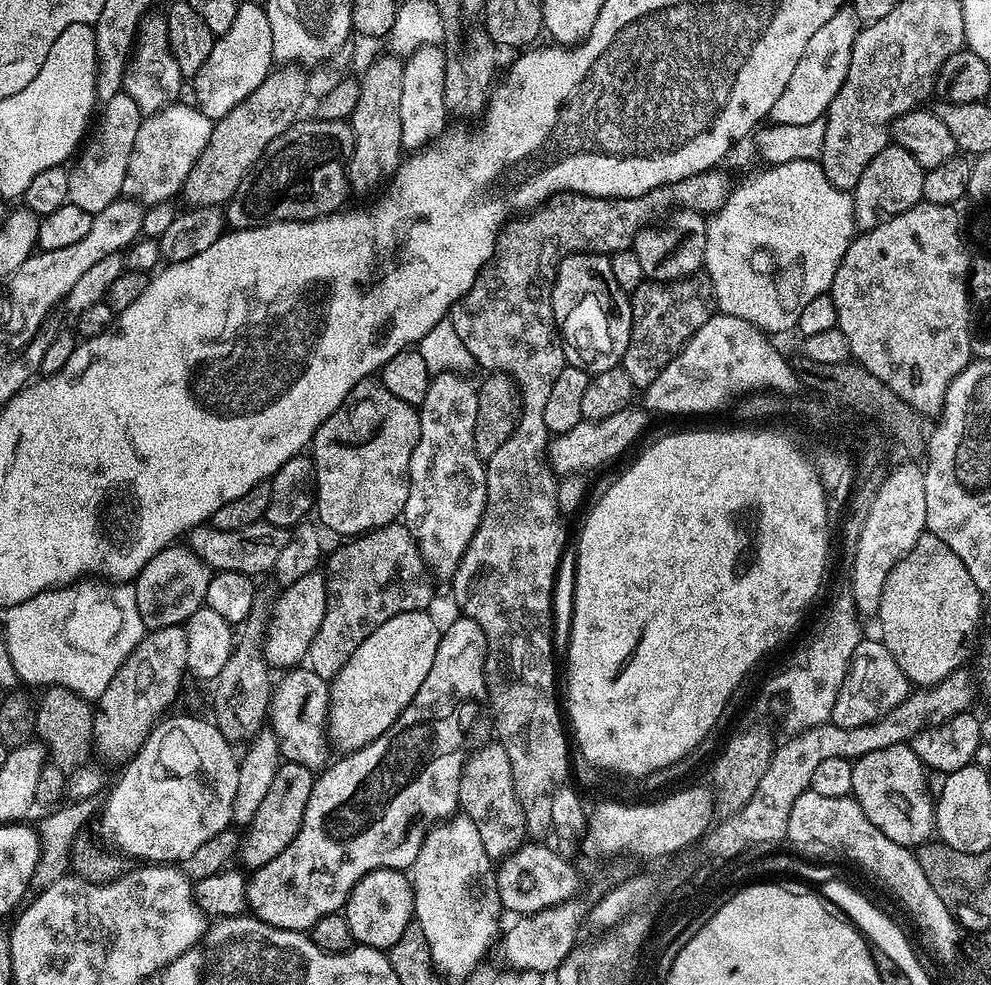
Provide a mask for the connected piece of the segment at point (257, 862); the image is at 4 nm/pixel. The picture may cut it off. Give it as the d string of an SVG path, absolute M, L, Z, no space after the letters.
M287 762L281 763L280 769L274 776L274 782L266 793L266 798L262 799L258 812L254 814L251 824L247 825L242 836L238 856L239 859L244 859L249 867L247 869L255 870L266 866L270 858L278 858L278 854L282 854L282 850L286 850L286 846L294 842L302 826L303 815L306 814L306 804L310 802L313 779L313 769Z

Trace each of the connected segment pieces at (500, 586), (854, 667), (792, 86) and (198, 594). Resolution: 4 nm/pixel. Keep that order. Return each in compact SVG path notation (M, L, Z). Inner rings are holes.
M558 192L549 196L543 204L531 209L527 214L517 215L520 216L517 220L509 219L501 227L500 235L496 237L496 248L492 252L491 258L484 263L483 268L474 278L470 290L466 290L466 294L462 294L462 298L458 298L458 302L454 302L450 313L454 330L458 330L458 338L462 338L462 346L466 346L466 350L470 350L473 361L477 365L481 364L482 367L489 368L487 370L489 373L503 374L509 377L512 383L515 384L516 391L520 394L520 416L516 419L514 430L510 434L510 438L506 438L506 442L502 442L502 446L498 446L498 450L494 450L494 454L486 462L488 505L484 508L484 517L480 520L474 538L468 543L468 549L464 551L464 557L460 560L460 565L457 566L455 574L451 576L450 584L452 584L452 596L456 599L457 606L460 607L459 611L463 615L469 616L474 622L478 622L478 626L482 626L482 630L486 634L488 653L486 654L484 677L488 686L487 703L492 704L492 720L496 723L496 736L500 739L497 741L499 747L506 750L506 758L510 758L510 774L514 782L514 794L518 798L520 809L524 812L528 836L532 838L542 837L540 835L544 831L553 827L551 796L556 788L563 785L570 776L570 736L566 731L565 721L562 719L561 701L560 704L556 701L556 656L552 653L552 591L556 588L556 571L559 570L560 559L564 556L565 521L562 519L556 505L556 484L554 483L553 473L546 470L545 461L544 464L540 461L543 456L545 459L546 449L550 444L550 433L546 426L546 418L542 418L542 410L546 410L546 394L550 394L550 386L554 386L554 378L558 378L558 374L562 374L562 370L566 367L566 360L564 360L566 345L559 328L556 327L556 319L552 309L552 287L556 281L556 268L566 257L574 255L576 252L590 252L590 246L600 242L600 238L598 238L600 220L606 220L606 210L608 210L604 202L610 201L612 199L608 196L587 196L581 192Z
M879 638L861 639L852 655L848 673L842 682L842 690L838 690L831 723L843 728L873 724L886 714L890 714L890 710L894 710L902 703L907 698L909 691L910 685L906 674L902 674L898 662L894 662L894 654L886 650L883 640Z
M842 10L821 26L810 38L802 58L798 58L798 66L794 66L794 75L786 82L786 90L770 106L768 120L782 126L803 126L815 120L823 120L830 102L834 102L834 94L842 90L842 82L846 82L846 70L850 66L850 54L856 41L858 19L852 10Z
M168 545L134 578L133 588L145 629L153 630L187 623L205 605L212 570L187 545Z

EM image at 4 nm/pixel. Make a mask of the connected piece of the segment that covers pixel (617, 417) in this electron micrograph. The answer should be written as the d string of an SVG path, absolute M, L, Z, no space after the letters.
M629 406L618 410L618 414L610 414L610 418L581 420L578 426L574 426L574 430L566 430L555 437L550 448L551 471L560 478L573 474L589 474L588 472L594 471L595 468L618 459L643 434L648 419L649 413L643 407Z

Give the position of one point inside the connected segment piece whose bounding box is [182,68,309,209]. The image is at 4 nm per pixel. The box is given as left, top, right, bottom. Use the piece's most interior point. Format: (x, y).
(236, 142)

